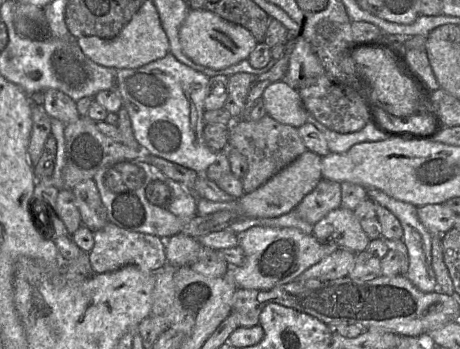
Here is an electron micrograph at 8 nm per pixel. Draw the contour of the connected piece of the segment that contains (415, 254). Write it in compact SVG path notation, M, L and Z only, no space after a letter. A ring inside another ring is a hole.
M367 188L367 195L375 204L387 208L400 222L403 229L402 242L407 247L409 267L407 278L421 291L433 292L437 289L437 280L432 267L432 235L417 216L418 207L396 200L384 192Z

